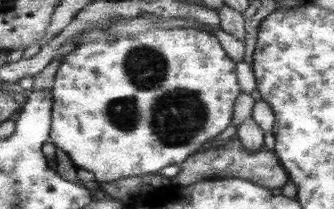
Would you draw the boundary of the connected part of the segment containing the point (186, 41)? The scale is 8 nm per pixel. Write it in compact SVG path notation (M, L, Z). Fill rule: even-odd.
M94 26L73 38L78 47L64 55L53 82L52 127L49 142L59 150L63 150L77 169L84 168L87 172L93 172L98 183L115 182L119 178L128 176L156 174L163 171L165 167L179 165L179 162L187 160L187 156L196 152L201 144L221 134L227 126L231 125L233 102L241 94L241 88L237 84L236 64L227 56L215 35L204 28L191 27L148 30L138 36L115 36L108 28L109 26Z

